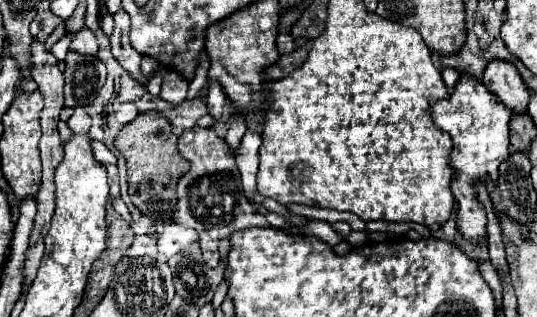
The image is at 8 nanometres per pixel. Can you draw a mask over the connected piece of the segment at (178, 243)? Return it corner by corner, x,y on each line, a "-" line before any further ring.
168,225
164,233
158,237
158,253
164,261
180,253
182,249
198,243
198,233
194,229
186,229
180,225

